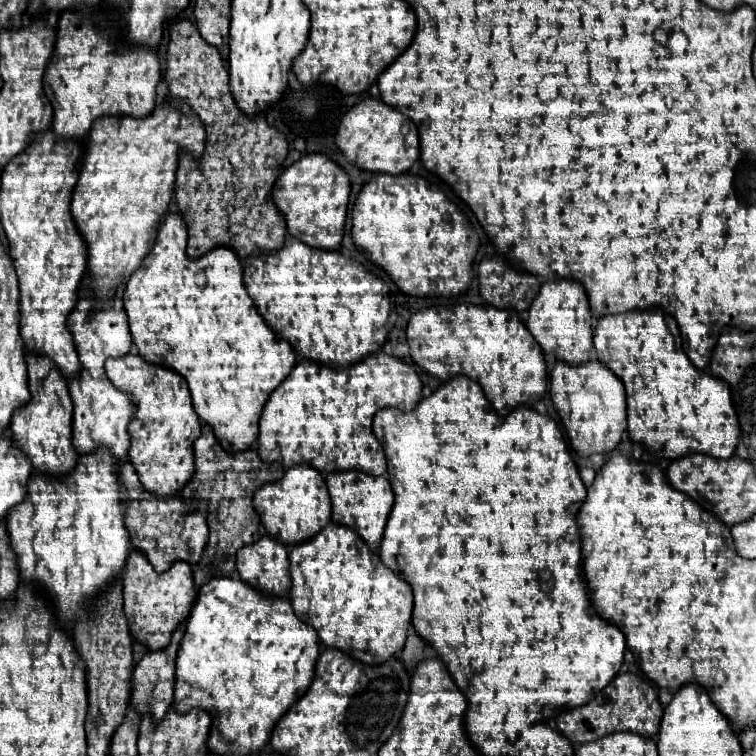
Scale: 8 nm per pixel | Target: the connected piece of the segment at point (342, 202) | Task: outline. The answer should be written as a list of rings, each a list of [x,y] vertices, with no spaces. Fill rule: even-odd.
[[[308,154],[286,168],[274,184],[272,200],[284,214],[288,232],[306,246],[338,250],[344,236],[344,222],[350,198],[350,180],[338,164],[324,154]]]

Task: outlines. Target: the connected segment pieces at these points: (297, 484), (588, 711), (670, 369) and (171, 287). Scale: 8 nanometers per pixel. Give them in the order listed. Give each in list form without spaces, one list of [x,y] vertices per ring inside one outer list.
[[[298,464],[290,468],[282,480],[264,484],[258,494],[254,494],[254,510],[268,534],[274,534],[284,546],[294,546],[314,538],[314,534],[330,522],[330,496],[320,472],[308,464]]]
[[[620,674],[606,686],[606,690],[598,692],[598,696],[592,702],[562,712],[556,718],[556,728],[574,746],[580,746],[586,742],[600,740],[614,732],[636,732],[640,736],[654,738],[658,734],[660,720],[662,720],[662,706],[658,702],[656,688],[634,674]]]
[[[650,310],[650,312],[626,312],[626,314],[614,314],[614,316],[604,316],[598,320],[598,328],[594,330],[594,348],[596,348],[596,358],[606,366],[610,368],[618,378],[620,382],[624,384],[626,388],[626,400],[628,400],[628,434],[634,442],[640,442],[644,444],[650,452],[656,452],[660,458],[668,458],[668,460],[676,460],[676,458],[682,458],[686,454],[706,454],[706,456],[712,456],[712,458],[730,458],[734,456],[734,450],[738,446],[738,438],[740,438],[740,426],[738,426],[738,418],[736,418],[736,412],[732,408],[732,398],[730,398],[730,388],[726,386],[726,382],[694,368],[694,364],[688,360],[684,348],[682,348],[682,340],[678,336],[678,326],[674,322],[672,316],[666,316],[662,310]]]
[[[168,214],[158,230],[152,252],[126,282],[124,306],[138,354],[150,364],[166,366],[186,378],[196,414],[214,430],[222,448],[230,454],[252,448],[258,442],[258,420],[262,408],[276,386],[296,366],[296,352],[286,340],[276,338],[254,308],[252,298],[244,288],[238,256],[232,250],[216,248],[202,258],[190,260],[186,256],[184,220],[180,214]]]

